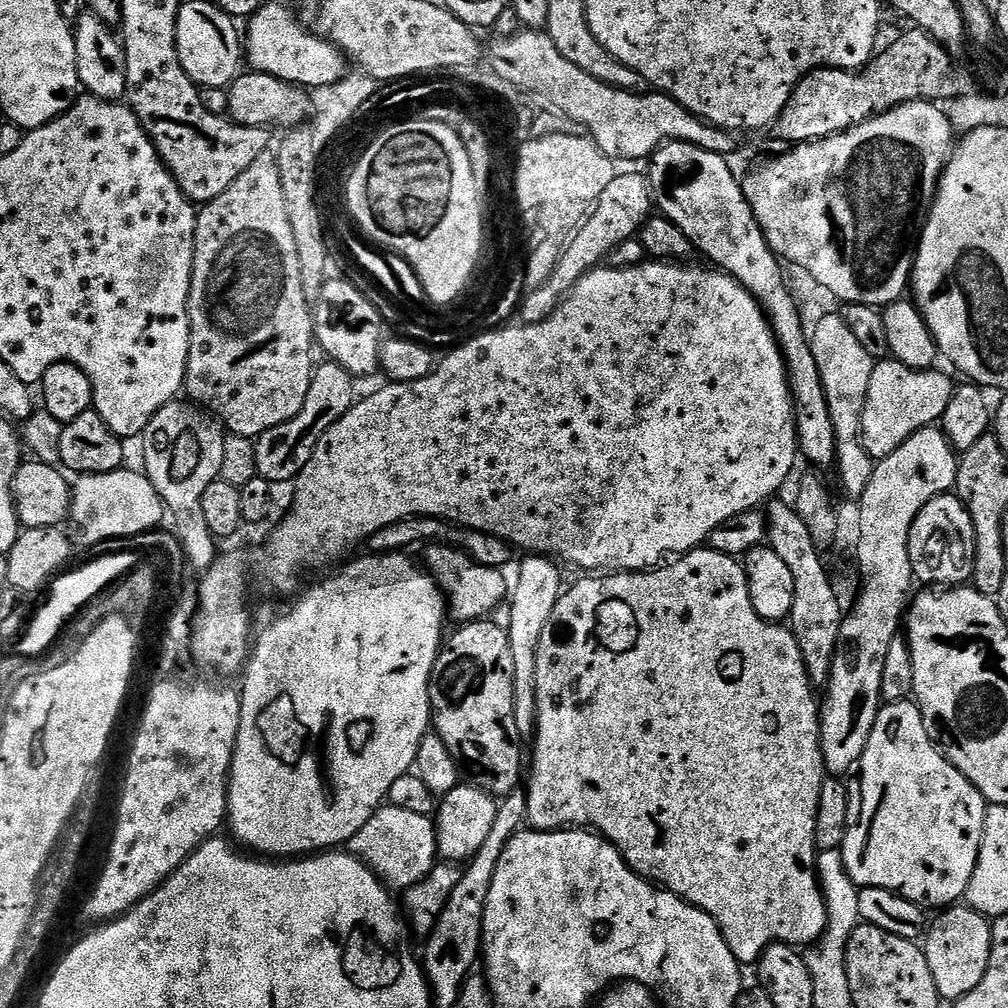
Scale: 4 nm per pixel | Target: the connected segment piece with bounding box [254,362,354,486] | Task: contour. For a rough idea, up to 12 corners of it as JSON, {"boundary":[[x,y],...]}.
{"boundary":[[324,362],[302,410],[255,437],[258,476],[295,481],[351,410],[354,377]]}

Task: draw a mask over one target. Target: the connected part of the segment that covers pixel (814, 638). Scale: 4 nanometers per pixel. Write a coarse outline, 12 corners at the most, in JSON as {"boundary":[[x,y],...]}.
{"boundary":[[768,501],[767,543],[794,577],[790,630],[813,685],[832,673],[845,613],[791,503]]}

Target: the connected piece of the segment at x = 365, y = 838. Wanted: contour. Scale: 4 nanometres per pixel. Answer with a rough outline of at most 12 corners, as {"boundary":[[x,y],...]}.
{"boundary":[[381,806],[346,848],[392,890],[438,863],[433,817]]}

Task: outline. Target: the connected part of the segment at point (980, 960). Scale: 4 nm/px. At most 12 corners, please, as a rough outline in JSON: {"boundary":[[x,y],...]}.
{"boundary":[[949,906],[922,947],[941,1001],[970,994],[990,962],[989,917]]}

